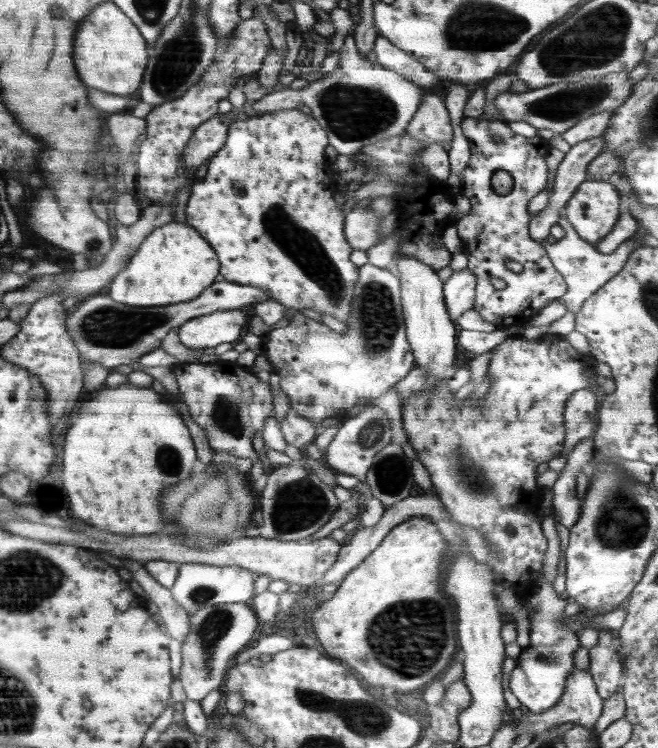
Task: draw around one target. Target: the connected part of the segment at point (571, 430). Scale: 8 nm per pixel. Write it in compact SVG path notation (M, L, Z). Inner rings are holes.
M591 389L576 391L567 401L564 411L564 424L566 439L563 451L548 462L548 467L554 471L562 471L568 461L568 454L582 442L591 438L596 429L596 408L598 398L592 394Z

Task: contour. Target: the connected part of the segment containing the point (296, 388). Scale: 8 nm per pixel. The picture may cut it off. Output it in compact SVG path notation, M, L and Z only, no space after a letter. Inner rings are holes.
M366 263L360 266L354 293L354 307L344 333L336 332L336 328L330 328L328 324L310 319L299 312L287 319L284 327L273 329L264 337L264 350L270 354L272 372L280 376L280 388L290 399L290 409L300 417L311 420L316 426L322 425L324 419L342 410L350 410L358 398L378 398L392 384L406 378L414 368L414 350L408 343L406 318L403 316L403 308L400 308L398 278L386 268Z

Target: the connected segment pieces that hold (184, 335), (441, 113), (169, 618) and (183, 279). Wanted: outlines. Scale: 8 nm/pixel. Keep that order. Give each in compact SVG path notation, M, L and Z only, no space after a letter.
M238 307L190 319L178 327L178 339L184 346L200 350L212 350L222 343L236 343L248 322L246 311L246 308Z
M430 90L424 92L419 110L410 119L406 131L410 136L430 145L438 142L446 146L453 139L453 126L450 124L449 112L444 101Z
M128 557L121 558L124 567L127 568L140 584L140 588L150 597L149 603L154 608L155 613L161 622L164 623L166 632L172 635L172 638L180 642L186 639L188 628L190 626L189 612L184 610L173 598L169 588L158 584L148 571L144 564L132 560Z
M172 221L162 225L142 241L130 262L116 275L108 294L122 304L155 307L199 298L220 274L219 255L192 225Z

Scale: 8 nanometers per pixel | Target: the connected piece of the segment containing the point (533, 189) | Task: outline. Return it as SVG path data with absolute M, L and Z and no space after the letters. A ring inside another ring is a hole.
M465 118L462 120L460 128L469 142L471 152L468 166L462 170L463 183L460 193L468 198L472 207L464 215L464 219L457 224L457 231L464 244L464 251L467 252L468 270L475 272L476 280L478 280L472 309L478 312L478 316L483 318L484 322L490 322L496 329L516 328L516 326L526 323L526 319L534 317L542 308L548 306L554 299L560 298L567 291L567 284L564 282L563 276L553 267L545 248L529 235L531 217L528 213L528 204L538 192L546 188L546 156L552 147L546 139L542 139L538 135L526 138L516 134L507 122L494 118L478 118L478 120L477 118ZM498 170L508 172L513 178L513 188L506 196L498 196L492 189L491 178ZM506 260L519 262L523 266L523 271L521 273L510 271L505 265ZM492 277L501 278L507 287L496 289L490 281Z

